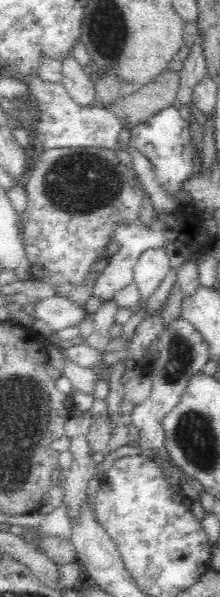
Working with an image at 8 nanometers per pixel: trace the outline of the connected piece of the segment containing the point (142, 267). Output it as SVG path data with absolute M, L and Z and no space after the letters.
M166 248L147 249L134 266L134 284L139 290L141 304L151 297L171 269Z

